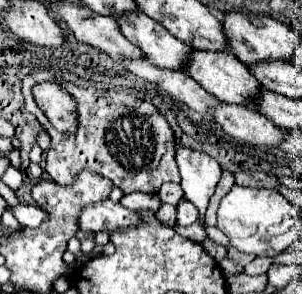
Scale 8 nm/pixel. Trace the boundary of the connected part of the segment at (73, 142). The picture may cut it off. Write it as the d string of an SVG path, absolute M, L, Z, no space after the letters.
M36 70L22 78L22 94L26 110L32 112L44 130L50 134L50 148L46 150L46 166L44 170L50 174L52 180L58 184L72 184L74 176L82 168L90 168L114 182L114 186L122 188L126 194L130 192L146 192L156 194L164 182L180 182L180 172L174 160L176 154L176 140L174 132L164 118L164 114L148 100L138 100L124 92L112 90L96 90L96 88L82 88L68 80L62 80L64 88L76 98L78 102L78 132L76 134L60 134L52 128L48 118L36 106L30 88L38 82L56 80L60 82L60 74L52 70Z

